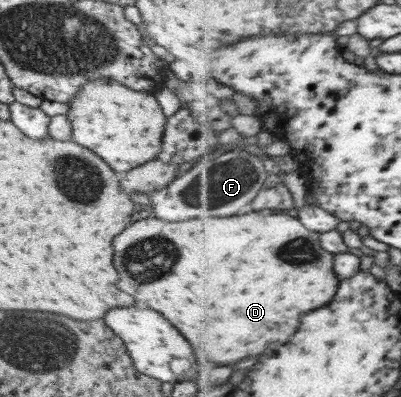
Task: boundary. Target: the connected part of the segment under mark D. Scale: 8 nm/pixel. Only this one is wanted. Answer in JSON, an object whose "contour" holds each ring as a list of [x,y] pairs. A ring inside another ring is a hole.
{"contour":[[[263,211],[241,217],[203,217],[176,222],[145,218],[113,239],[113,263],[119,271],[117,287],[159,311],[169,323],[183,331],[181,335],[191,343],[199,361],[233,365],[247,357],[261,355],[271,343],[289,343],[299,331],[305,313],[325,307],[337,297],[341,281],[337,273],[333,273],[336,254],[324,248],[321,236],[321,232],[309,229],[297,217],[263,215]],[[295,255],[313,257],[297,259]]]}

